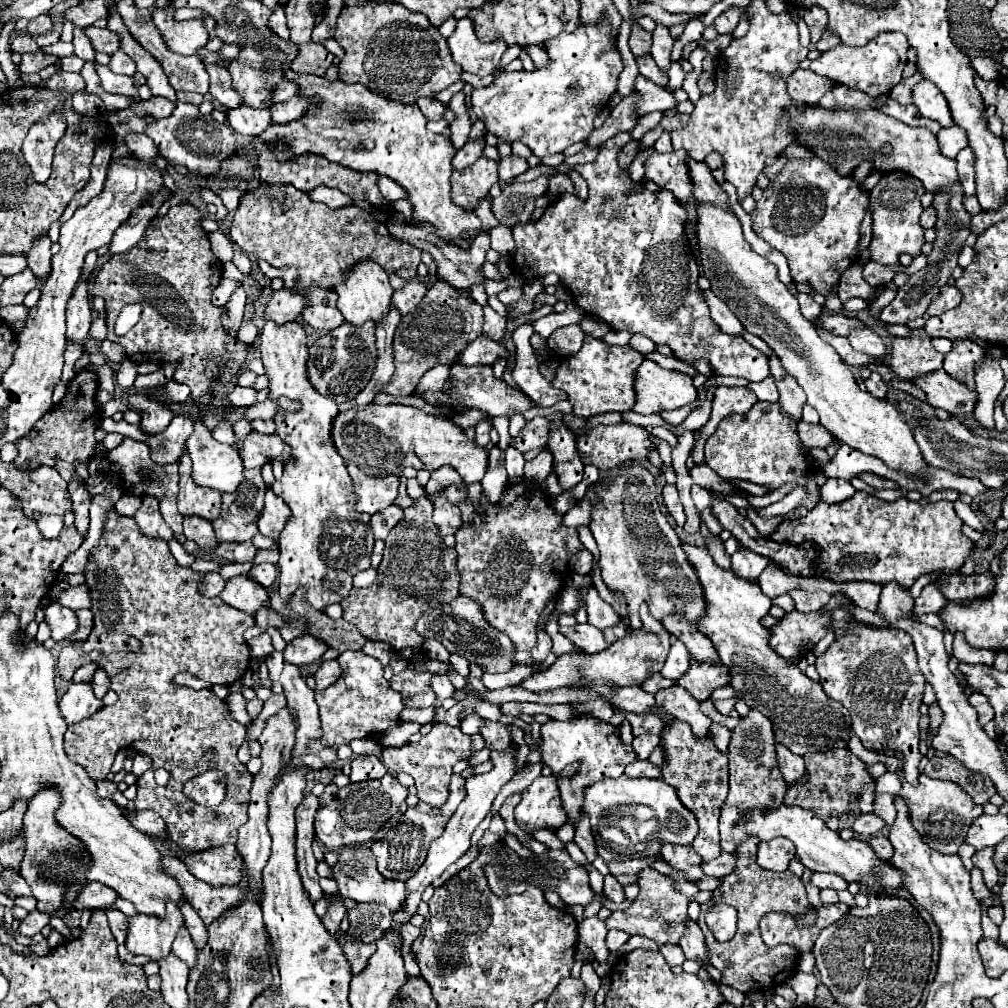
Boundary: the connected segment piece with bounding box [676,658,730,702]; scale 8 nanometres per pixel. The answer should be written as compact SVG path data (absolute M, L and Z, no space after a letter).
M690 658L690 662L692 666L688 674L684 674L676 684L686 688L698 702L704 702L706 698L710 698L714 688L726 686L730 682L728 668L720 664L720 660L716 664L710 664L710 662L698 664L694 658Z

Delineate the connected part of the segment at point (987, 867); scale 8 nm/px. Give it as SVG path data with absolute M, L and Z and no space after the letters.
M986 847L976 851L972 856L972 862L975 867L982 871L984 884L988 888L994 888L998 884L998 870L993 862L994 847Z

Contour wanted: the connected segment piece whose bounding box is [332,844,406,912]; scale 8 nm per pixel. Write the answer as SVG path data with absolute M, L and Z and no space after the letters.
M368 844L344 848L338 854L338 864L332 870L334 870L334 878L338 880L338 892L346 898L352 898L356 902L378 902L388 906L392 912L398 912L398 908L402 908L402 900L406 900L406 882L386 880L382 874L378 874L376 858Z

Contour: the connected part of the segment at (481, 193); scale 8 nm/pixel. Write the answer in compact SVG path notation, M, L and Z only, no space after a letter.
M478 158L470 168L452 172L452 202L474 212L478 202L488 196L492 184L498 184L498 162Z

